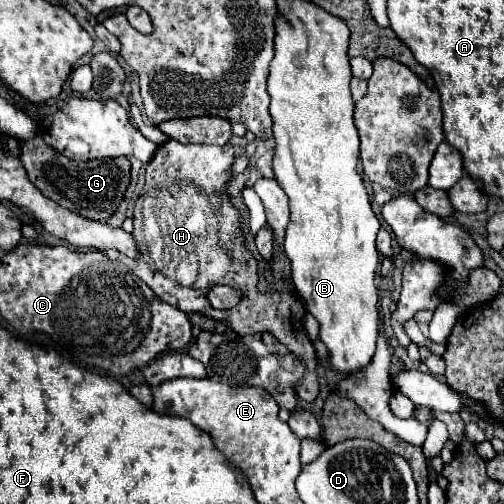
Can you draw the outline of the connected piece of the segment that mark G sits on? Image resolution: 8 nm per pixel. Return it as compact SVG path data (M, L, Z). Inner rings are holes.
M41 137L21 143L21 163L29 169L31 183L49 199L59 203L61 207L75 211L81 217L105 221L109 219L119 203L131 181L131 163L127 157L117 159L93 159L93 161L73 161L61 155L57 149L49 147Z

